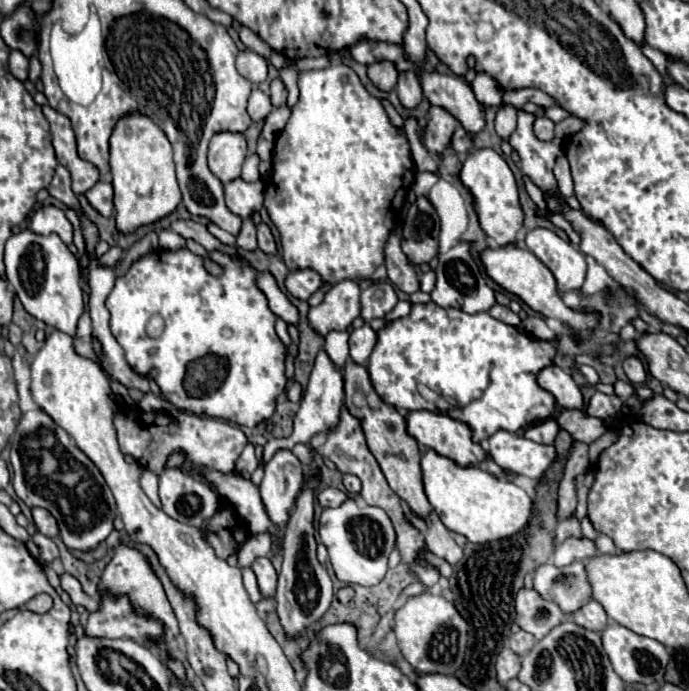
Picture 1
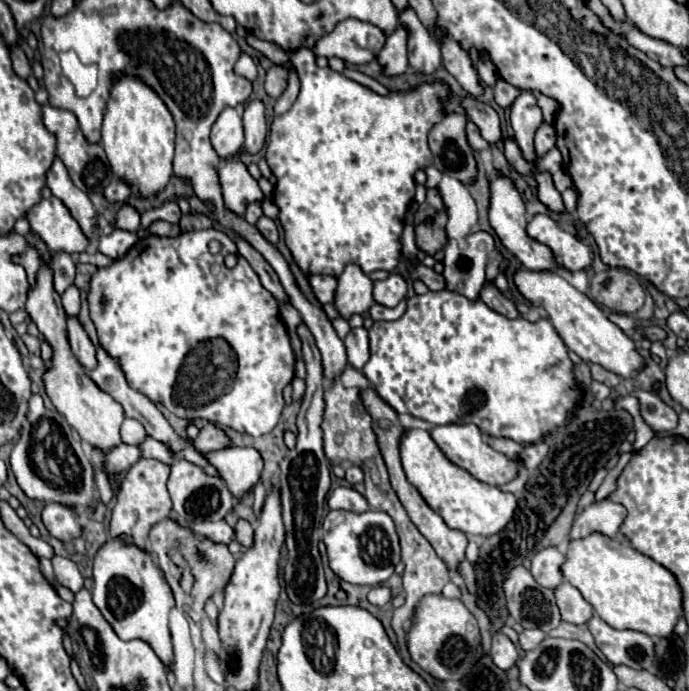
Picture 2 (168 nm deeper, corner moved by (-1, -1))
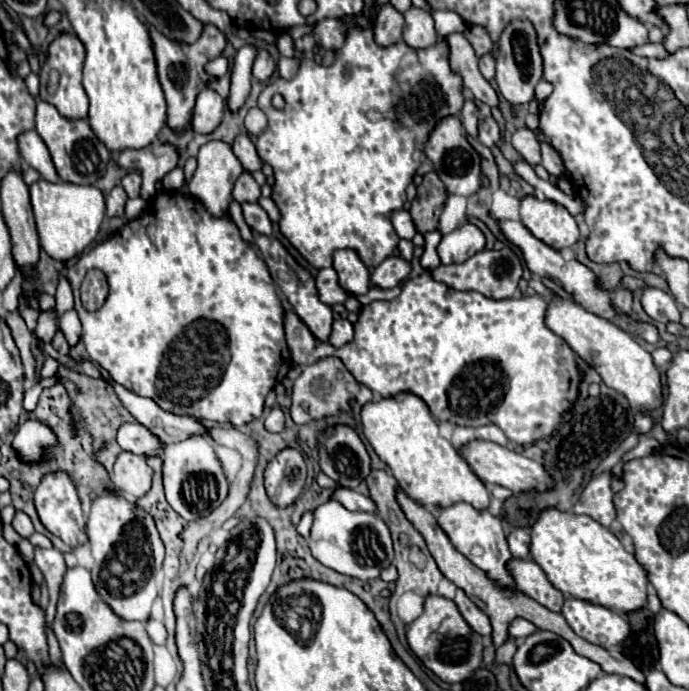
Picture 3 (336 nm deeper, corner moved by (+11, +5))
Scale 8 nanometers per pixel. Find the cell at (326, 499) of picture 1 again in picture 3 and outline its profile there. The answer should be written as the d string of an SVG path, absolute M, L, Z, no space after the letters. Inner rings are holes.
M338 487L338 489L334 491L334 499L340 501L340 503L342 503L346 509L350 509L350 511L376 513L376 503L374 503L370 497L360 495L360 493L352 491L352 489L342 489L342 487Z

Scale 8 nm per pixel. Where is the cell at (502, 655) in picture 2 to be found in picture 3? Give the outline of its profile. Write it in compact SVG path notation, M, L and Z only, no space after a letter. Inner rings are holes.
M456 589L456 605L462 613L462 617L466 619L466 623L480 635L490 635L492 633L492 627L490 627L490 621L488 617L466 597L466 593L462 589Z

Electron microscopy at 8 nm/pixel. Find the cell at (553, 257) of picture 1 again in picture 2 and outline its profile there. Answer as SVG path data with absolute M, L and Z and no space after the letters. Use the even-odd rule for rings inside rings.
M536 215L528 223L526 231L532 239L550 247L558 267L572 271L572 273L590 267L592 253L590 253L588 245L584 241L580 241L576 235L562 231L548 215Z

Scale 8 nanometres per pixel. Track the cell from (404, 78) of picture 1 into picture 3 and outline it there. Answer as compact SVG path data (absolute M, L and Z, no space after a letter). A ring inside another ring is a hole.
M410 7L404 13L406 25L404 25L404 41L414 49L424 49L428 45L434 45L438 41L438 33L434 29L434 19L428 11Z

